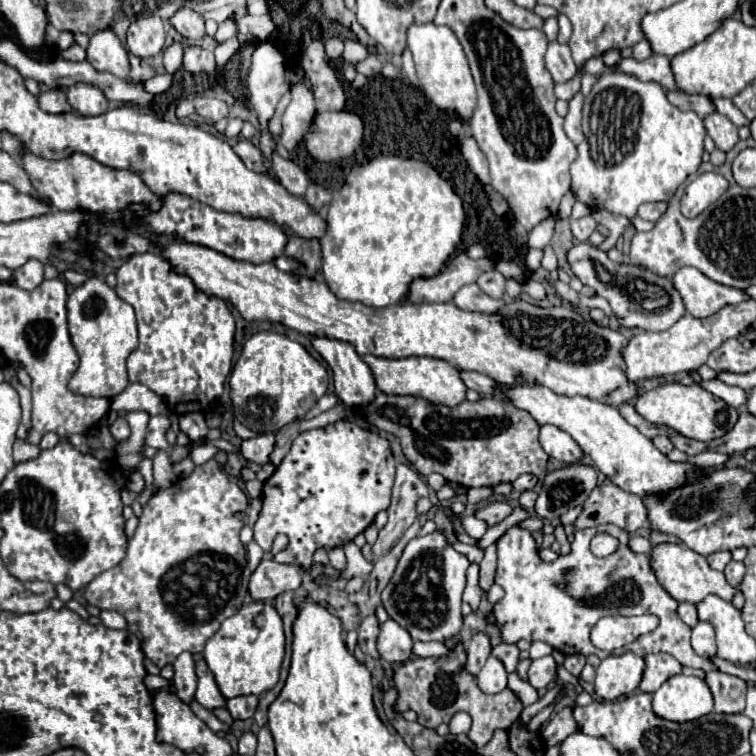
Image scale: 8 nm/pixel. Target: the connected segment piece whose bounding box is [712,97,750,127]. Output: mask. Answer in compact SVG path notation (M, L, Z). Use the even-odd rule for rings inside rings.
M720 97L720 99L712 99L712 103L716 105L716 111L726 115L734 125L742 127L742 125L748 125L750 121L742 115L742 111L732 103L732 99L726 99L726 97Z

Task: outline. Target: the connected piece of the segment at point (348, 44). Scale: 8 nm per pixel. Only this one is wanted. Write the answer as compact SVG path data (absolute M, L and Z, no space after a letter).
M344 39L344 53L342 53L344 61L348 61L348 63L356 63L356 61L364 59L366 55L368 55L368 49L366 49L362 43L352 41L352 39Z

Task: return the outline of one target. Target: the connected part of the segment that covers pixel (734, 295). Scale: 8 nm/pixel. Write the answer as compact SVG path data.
M694 267L678 269L672 277L672 283L676 291L682 295L686 311L700 319L714 315L726 305L734 305L748 299L744 291L714 283Z

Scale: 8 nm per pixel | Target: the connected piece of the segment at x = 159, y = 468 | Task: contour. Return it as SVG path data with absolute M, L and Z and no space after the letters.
M158 449L154 455L154 483L158 489L164 489L164 487L170 487L174 481L176 481L176 475L172 471L172 463L168 455L162 449Z

